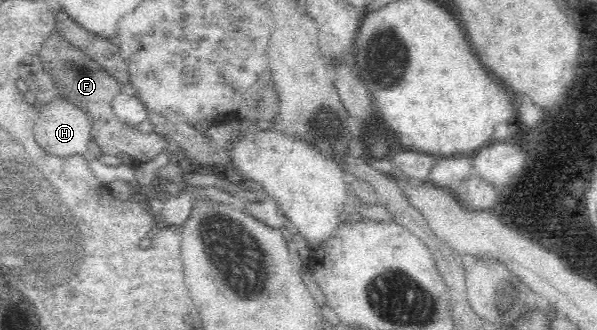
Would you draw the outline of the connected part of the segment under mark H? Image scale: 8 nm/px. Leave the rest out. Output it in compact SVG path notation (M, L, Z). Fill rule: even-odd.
M56 96L48 104L38 106L40 117L36 123L36 141L54 155L83 155L91 137L91 123L87 115L64 97Z

